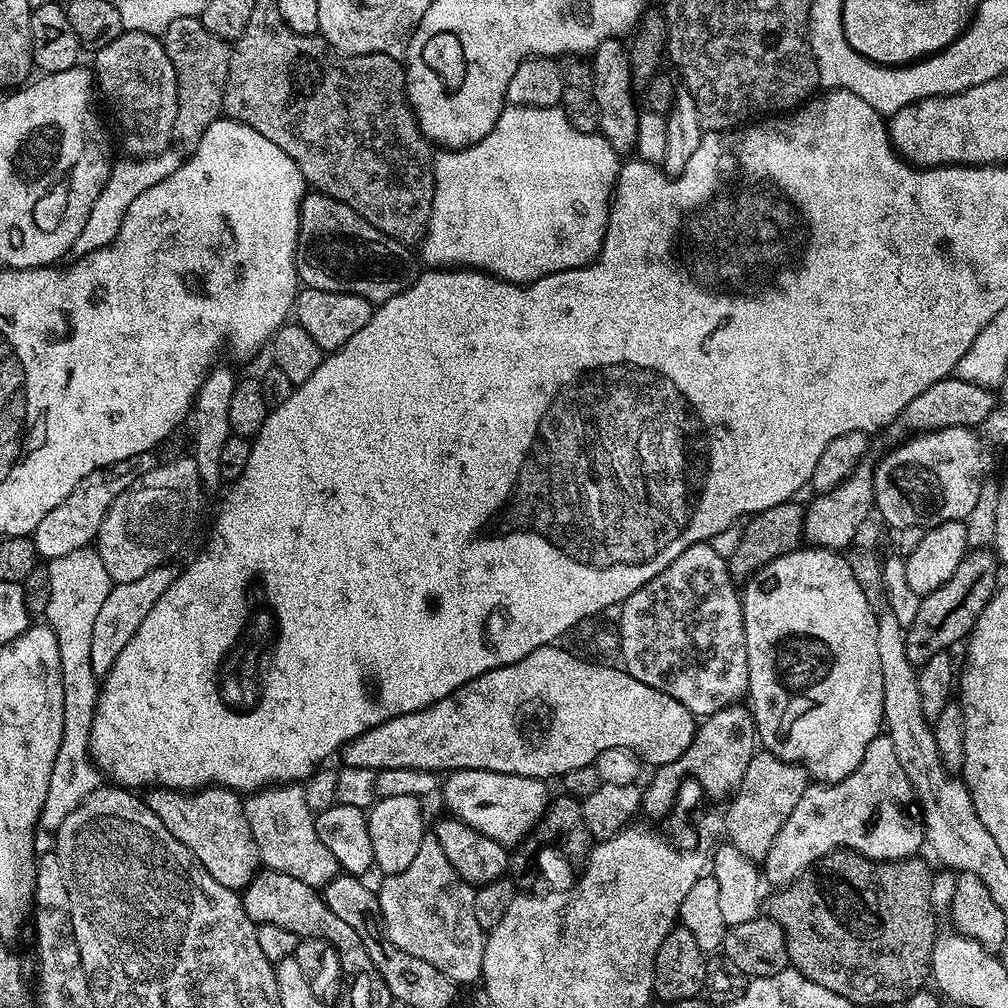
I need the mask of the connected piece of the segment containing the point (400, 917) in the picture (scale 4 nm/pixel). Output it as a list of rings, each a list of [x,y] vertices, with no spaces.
[[[425,835],[418,854],[414,854],[414,862],[410,862],[406,870],[384,876],[382,882],[384,885],[378,888],[378,916],[387,940],[398,946],[398,950],[414,954],[414,958],[422,958],[422,962],[430,962],[434,970],[442,970],[442,974],[458,986],[475,985],[481,979],[486,939],[486,930],[478,926],[474,914],[476,888],[450,866],[450,858],[446,858],[435,835]]]

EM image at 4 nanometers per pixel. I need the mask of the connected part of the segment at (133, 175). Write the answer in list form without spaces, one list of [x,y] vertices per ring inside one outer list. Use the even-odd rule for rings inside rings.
[[[167,150],[158,153],[156,156],[147,158],[123,158],[116,160],[112,165],[112,173],[108,175],[106,186],[102,194],[98,194],[98,202],[94,202],[94,210],[90,210],[90,218],[86,218],[86,226],[82,226],[82,234],[74,242],[72,252],[77,257],[88,256],[92,252],[98,251],[99,248],[106,248],[114,242],[118,230],[122,226],[122,218],[126,218],[126,210],[130,210],[130,204],[144,190],[150,190],[158,182],[170,178],[174,170],[182,163],[182,156],[179,151]]]

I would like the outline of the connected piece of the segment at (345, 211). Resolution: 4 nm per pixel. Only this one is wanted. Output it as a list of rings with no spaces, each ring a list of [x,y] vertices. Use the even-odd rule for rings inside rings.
[[[309,191],[300,203],[300,233],[296,239],[296,275],[299,283],[314,290],[330,290],[331,292],[349,292],[371,300],[379,306],[384,301],[402,294],[422,271],[421,261],[412,253],[413,249],[400,240],[382,234],[366,218],[362,218],[350,206],[330,198],[325,192]]]

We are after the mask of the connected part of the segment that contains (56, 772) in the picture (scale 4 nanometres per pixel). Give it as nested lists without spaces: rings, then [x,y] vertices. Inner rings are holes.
[[[72,676],[72,680],[62,680],[64,691],[64,725],[62,726],[62,746],[58,746],[58,758],[54,758],[54,770],[50,770],[50,786],[46,790],[46,802],[40,811],[39,827],[55,833],[66,822],[67,816],[74,814],[84,799],[101,787],[102,773],[92,760],[88,750],[92,719],[96,713],[98,695],[97,677],[88,680],[88,676]]]

